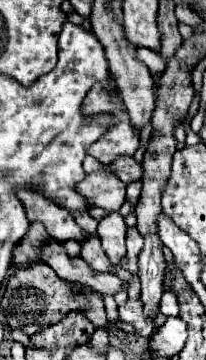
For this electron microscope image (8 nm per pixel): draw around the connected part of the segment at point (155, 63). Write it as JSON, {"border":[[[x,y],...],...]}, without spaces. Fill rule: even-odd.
{"border":[[[135,47],[137,59],[142,61],[150,70],[154,80],[154,89],[157,90],[160,86],[160,79],[166,69],[166,62],[160,55],[144,47]]]}

